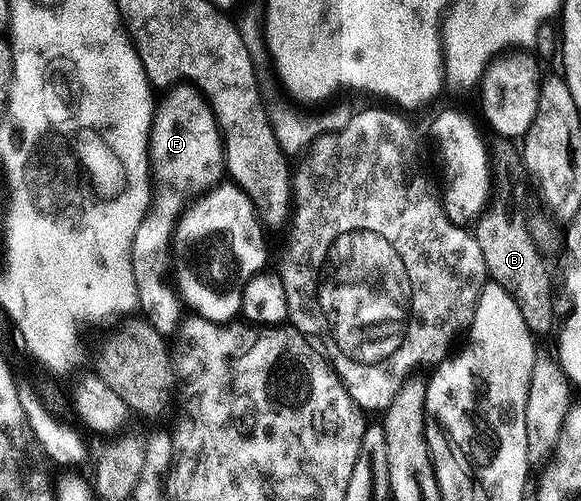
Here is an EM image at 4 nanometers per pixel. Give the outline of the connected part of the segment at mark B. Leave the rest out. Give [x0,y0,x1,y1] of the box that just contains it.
[472,140,556,336]

